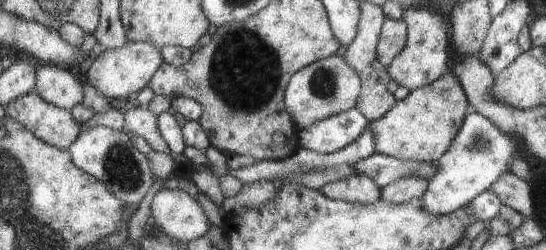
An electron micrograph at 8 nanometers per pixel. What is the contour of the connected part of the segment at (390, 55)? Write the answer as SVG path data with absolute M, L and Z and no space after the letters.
M385 17L381 29L380 41L377 43L377 57L385 66L389 66L394 58L405 49L408 41L408 27L403 18L392 19Z

